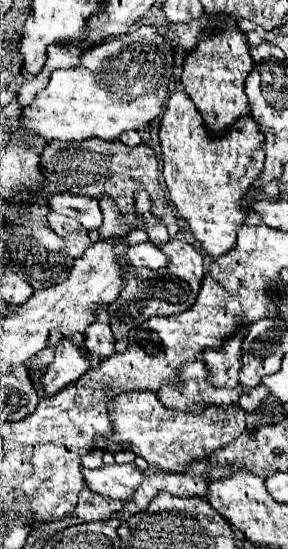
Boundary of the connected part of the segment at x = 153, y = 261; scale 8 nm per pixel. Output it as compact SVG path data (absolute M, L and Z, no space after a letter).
M139 243L139 245L129 245L127 249L127 259L135 267L149 267L149 269L161 269L167 265L167 257L155 247L153 243Z

